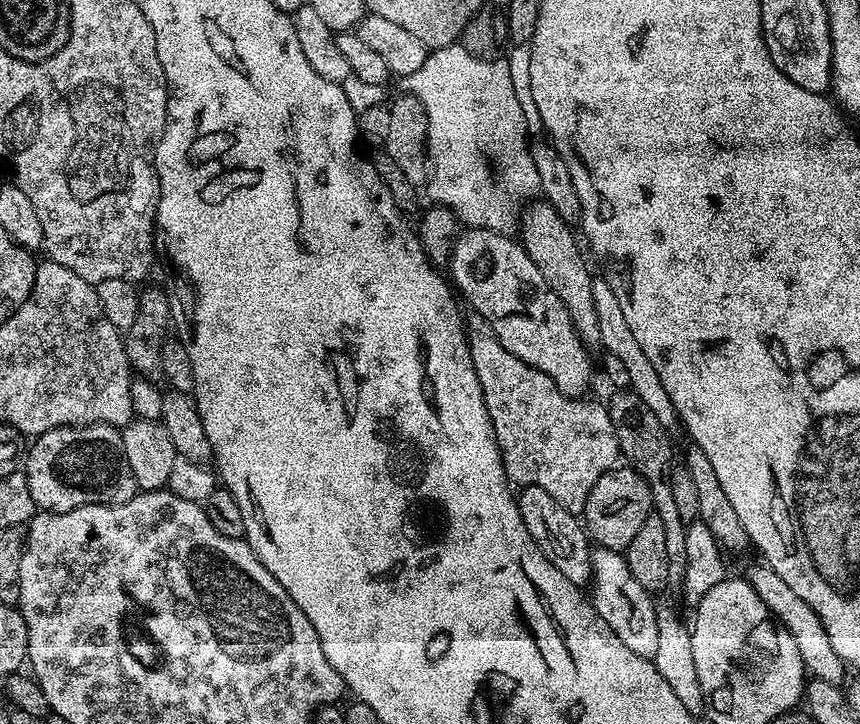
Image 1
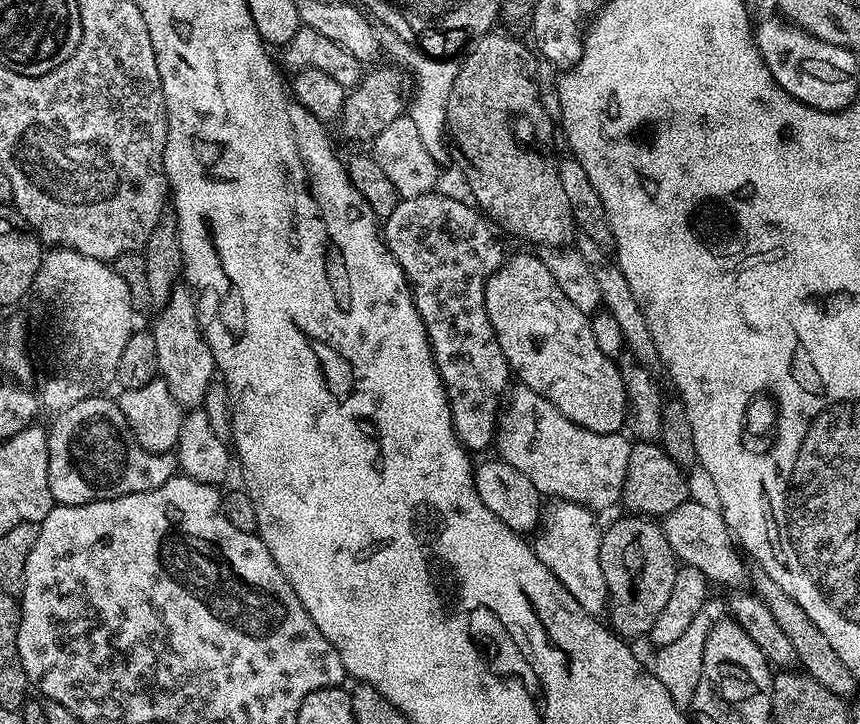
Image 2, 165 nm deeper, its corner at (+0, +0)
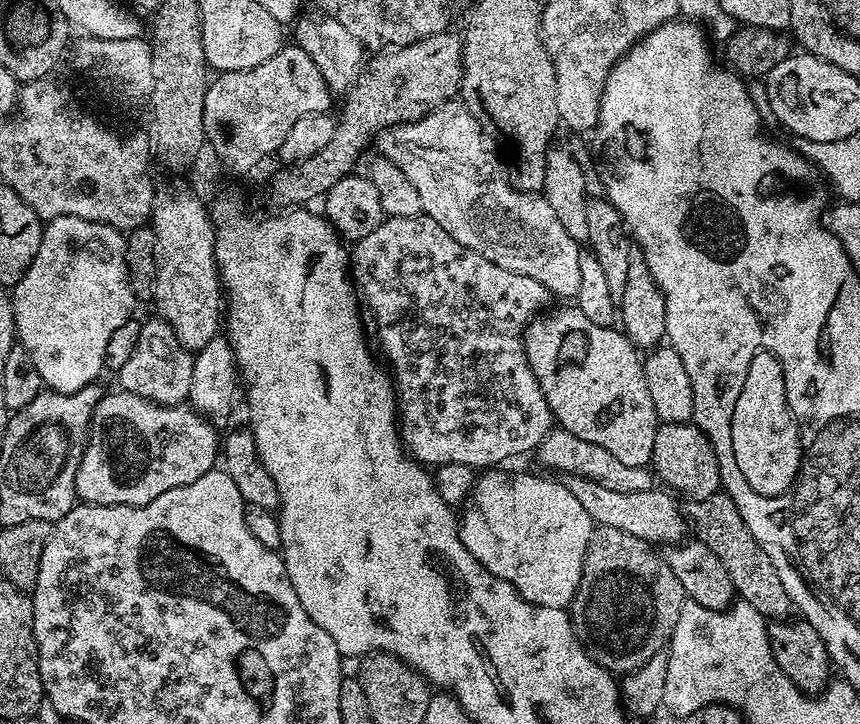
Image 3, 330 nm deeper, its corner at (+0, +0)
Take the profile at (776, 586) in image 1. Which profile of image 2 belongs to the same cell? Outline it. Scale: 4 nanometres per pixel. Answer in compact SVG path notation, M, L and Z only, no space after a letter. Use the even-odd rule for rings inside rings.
M689 502L678 506L669 516L663 517L662 527L670 550L681 565L702 570L704 577L713 585L725 584L725 589L736 590L749 579L750 568L744 565L745 557L734 543L734 537L724 521L723 511L708 504Z

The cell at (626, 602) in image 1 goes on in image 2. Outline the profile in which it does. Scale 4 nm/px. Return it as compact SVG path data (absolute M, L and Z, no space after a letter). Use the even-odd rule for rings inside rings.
M561 500L553 505L549 512L547 509L542 527L535 537L537 540L534 540L538 558L555 574L556 580L574 594L574 602L578 602L582 610L597 618L603 617L608 608L608 587L606 578L602 576L600 561L602 524L596 521L599 520L597 513L583 504Z

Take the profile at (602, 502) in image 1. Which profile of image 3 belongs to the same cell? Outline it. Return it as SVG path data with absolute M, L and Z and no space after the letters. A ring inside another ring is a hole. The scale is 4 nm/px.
M692 422L687 424L661 423L657 427L650 468L658 477L661 485L667 486L676 494L685 492L686 495L692 496L688 498L693 501L705 500L717 495L722 488L718 458L708 442L708 436Z

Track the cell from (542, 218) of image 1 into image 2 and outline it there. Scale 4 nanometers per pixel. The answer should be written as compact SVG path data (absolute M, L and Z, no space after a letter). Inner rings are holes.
M493 30L471 45L448 95L448 109L444 115L446 132L450 140L452 136L464 159L464 180L472 191L475 207L485 213L493 225L504 227L510 235L532 244L549 244L549 249L556 250L573 243L578 225L572 217L570 198L566 198L566 190L562 187L558 156L552 153L554 116L540 101L540 84L536 81L538 56L520 39L519 35Z

